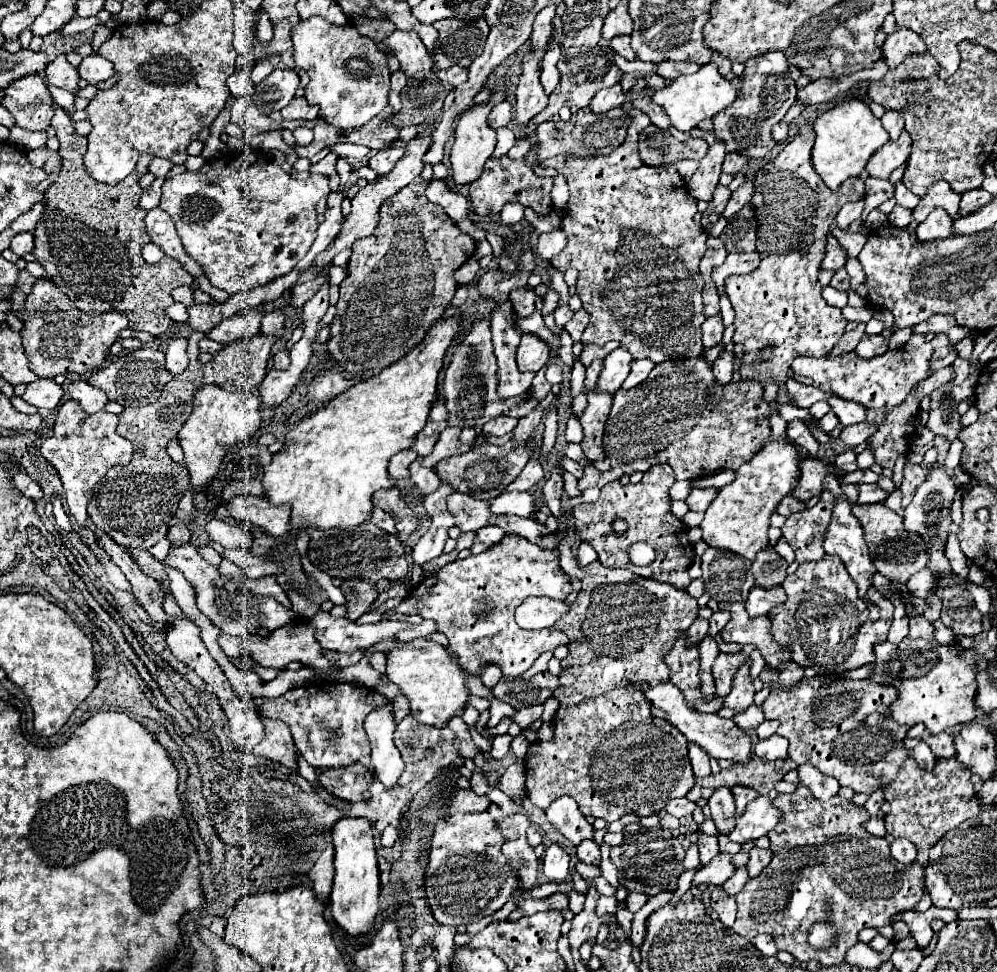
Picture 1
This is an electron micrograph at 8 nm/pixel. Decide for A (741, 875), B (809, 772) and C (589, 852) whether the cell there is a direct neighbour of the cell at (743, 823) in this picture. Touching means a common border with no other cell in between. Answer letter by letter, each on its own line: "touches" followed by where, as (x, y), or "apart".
A: apart
B: apart
C: apart

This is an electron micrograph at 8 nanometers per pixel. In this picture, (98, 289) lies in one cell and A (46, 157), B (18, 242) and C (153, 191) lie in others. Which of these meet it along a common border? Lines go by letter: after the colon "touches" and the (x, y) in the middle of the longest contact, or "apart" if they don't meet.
A: touches (58, 172)
B: touches (33, 241)
C: touches (138, 202)

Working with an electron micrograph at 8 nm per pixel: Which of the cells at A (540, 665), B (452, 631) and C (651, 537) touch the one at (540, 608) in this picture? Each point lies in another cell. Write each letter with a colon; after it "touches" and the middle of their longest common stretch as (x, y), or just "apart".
A: apart
B: touches (529, 598)
C: apart

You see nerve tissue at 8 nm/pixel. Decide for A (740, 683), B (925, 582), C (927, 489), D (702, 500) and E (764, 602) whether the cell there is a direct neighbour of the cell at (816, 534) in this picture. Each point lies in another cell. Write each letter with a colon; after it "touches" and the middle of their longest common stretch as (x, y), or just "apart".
A: apart
B: apart
C: apart
D: apart
E: apart

